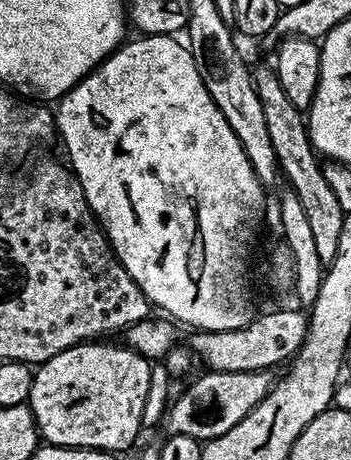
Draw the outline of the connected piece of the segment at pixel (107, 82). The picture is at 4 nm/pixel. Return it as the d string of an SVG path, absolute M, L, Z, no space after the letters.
M165 33L139 35L136 38L136 41L128 40L115 52L110 53L89 76L78 81L68 93L63 94L58 102L57 133L63 136L63 145L67 148L66 160L79 178L85 191L85 199L102 225L111 250L156 310L164 309L168 318L176 322L184 321L185 324L192 325L190 328L195 331L220 333L245 327L256 316L257 308L255 309L254 303L251 302L251 289L243 278L243 272L247 269L247 249L243 245L249 244L259 229L259 220L263 217L265 186L257 179L237 135L233 135L233 127L229 127L225 115L221 115L217 103L213 103L197 71L197 63L190 48L182 40Z

